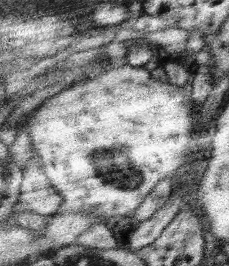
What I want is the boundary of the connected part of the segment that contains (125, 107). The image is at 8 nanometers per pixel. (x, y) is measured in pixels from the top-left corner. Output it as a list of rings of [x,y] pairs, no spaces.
[[[107,67],[87,80],[82,84],[82,79],[78,79],[73,87],[43,102],[29,114],[26,127],[40,156],[44,158],[44,168],[52,180],[52,186],[65,196],[57,214],[91,212],[108,217],[134,215],[164,178],[188,164],[188,158],[194,152],[192,146],[196,146],[194,136],[198,126],[194,98],[190,104],[190,100],[184,98],[183,90],[170,82],[154,80],[152,72],[145,67]]]

